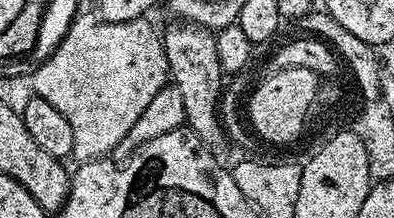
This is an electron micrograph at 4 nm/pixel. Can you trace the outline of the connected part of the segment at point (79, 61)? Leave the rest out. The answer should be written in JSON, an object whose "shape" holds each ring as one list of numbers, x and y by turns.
{"shape":[[76,17,59,46,56,47,55,51,47,59,34,67,33,73,29,78,32,88,35,89,32,91,38,97,49,100,49,104,53,104,53,108,57,108,57,112,61,112,61,116,65,116,65,120,69,120,69,128,73,128,73,158,76,163,92,162,94,158,108,157,114,147,120,144,122,138,130,132,133,124,137,124,138,117,152,103,153,96,156,96,157,92,160,92,163,86,168,85,169,82,167,57,165,56,165,48,163,47,160,31,158,29,155,31,147,23,148,19,146,17,134,18,128,22,105,22,96,20,94,17,92,18]]}

